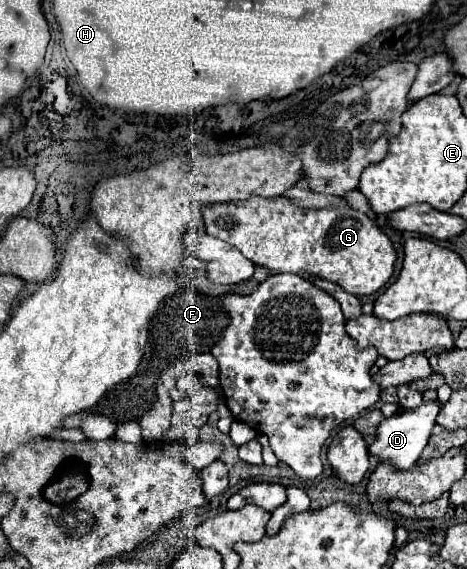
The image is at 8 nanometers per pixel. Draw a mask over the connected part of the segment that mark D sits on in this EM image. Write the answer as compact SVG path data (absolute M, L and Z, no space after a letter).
M425 402L421 404L417 410L401 410L397 414L393 414L391 418L385 418L375 434L375 442L369 444L369 454L377 458L379 464L389 464L393 470L405 472L409 468L413 468L413 464L417 462L421 450L425 448L429 434L435 426L435 418L439 414L441 404L439 402Z

